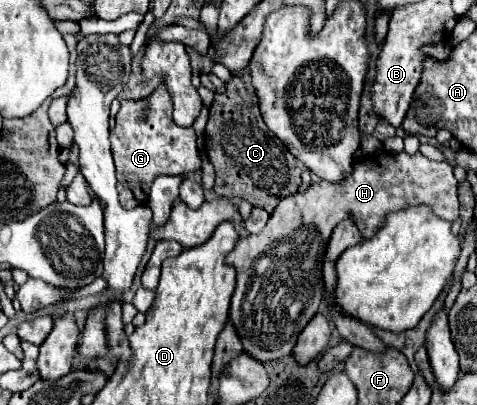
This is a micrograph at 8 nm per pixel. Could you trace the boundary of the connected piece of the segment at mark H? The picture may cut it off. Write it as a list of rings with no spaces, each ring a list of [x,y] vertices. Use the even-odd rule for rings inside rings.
[[[386,150],[374,152],[364,156],[358,164],[354,164],[354,172],[342,182],[342,184],[330,184],[330,182],[316,182],[304,192],[296,192],[274,208],[268,224],[264,230],[256,236],[244,236],[236,242],[234,250],[226,258],[228,266],[234,266],[236,274],[236,290],[232,294],[232,306],[230,306],[230,320],[236,328],[236,334],[240,336],[240,342],[244,346],[244,352],[248,352],[252,358],[264,362],[278,360],[280,356],[288,356],[304,330],[304,326],[314,318],[314,314],[320,312],[320,306],[324,302],[324,278],[322,278],[322,260],[326,252],[326,242],[330,240],[332,230],[338,222],[348,218],[348,212],[354,216],[358,230],[364,238],[372,238],[382,226],[388,214],[396,210],[404,210],[408,206],[420,206],[426,204],[432,208],[432,212],[448,222],[454,222],[458,218],[458,196],[456,196],[458,182],[454,178],[452,166],[448,162],[434,162],[422,156],[420,152],[410,156],[406,152],[392,154]]]

